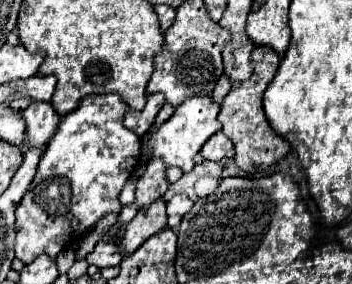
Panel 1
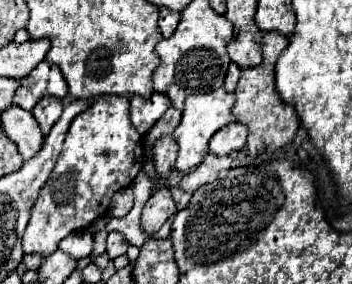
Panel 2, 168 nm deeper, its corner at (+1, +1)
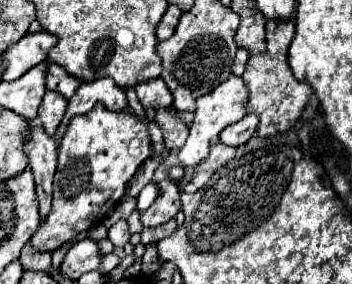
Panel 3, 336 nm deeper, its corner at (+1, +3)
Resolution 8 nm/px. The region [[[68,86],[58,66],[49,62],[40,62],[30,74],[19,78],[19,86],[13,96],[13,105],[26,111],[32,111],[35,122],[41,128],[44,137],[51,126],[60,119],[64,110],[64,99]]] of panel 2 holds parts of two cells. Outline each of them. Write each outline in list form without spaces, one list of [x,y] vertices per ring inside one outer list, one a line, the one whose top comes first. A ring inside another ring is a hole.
[[[43,61],[36,65],[30,74],[19,78],[19,86],[13,96],[13,105],[31,111],[40,99],[52,96],[64,100],[67,92],[68,86],[65,85],[60,68]]]
[[[46,96],[45,98],[40,99],[31,110],[35,122],[39,124],[44,137],[48,135],[51,126],[60,119],[63,110],[64,100],[52,96]]]

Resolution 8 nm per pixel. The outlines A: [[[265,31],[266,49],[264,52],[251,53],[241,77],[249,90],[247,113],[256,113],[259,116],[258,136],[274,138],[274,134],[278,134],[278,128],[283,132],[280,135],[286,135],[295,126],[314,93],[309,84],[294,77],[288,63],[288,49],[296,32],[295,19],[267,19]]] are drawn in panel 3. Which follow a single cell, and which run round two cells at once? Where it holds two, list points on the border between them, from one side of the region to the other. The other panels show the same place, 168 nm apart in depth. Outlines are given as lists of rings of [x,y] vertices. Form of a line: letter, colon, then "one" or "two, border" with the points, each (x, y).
A: one

